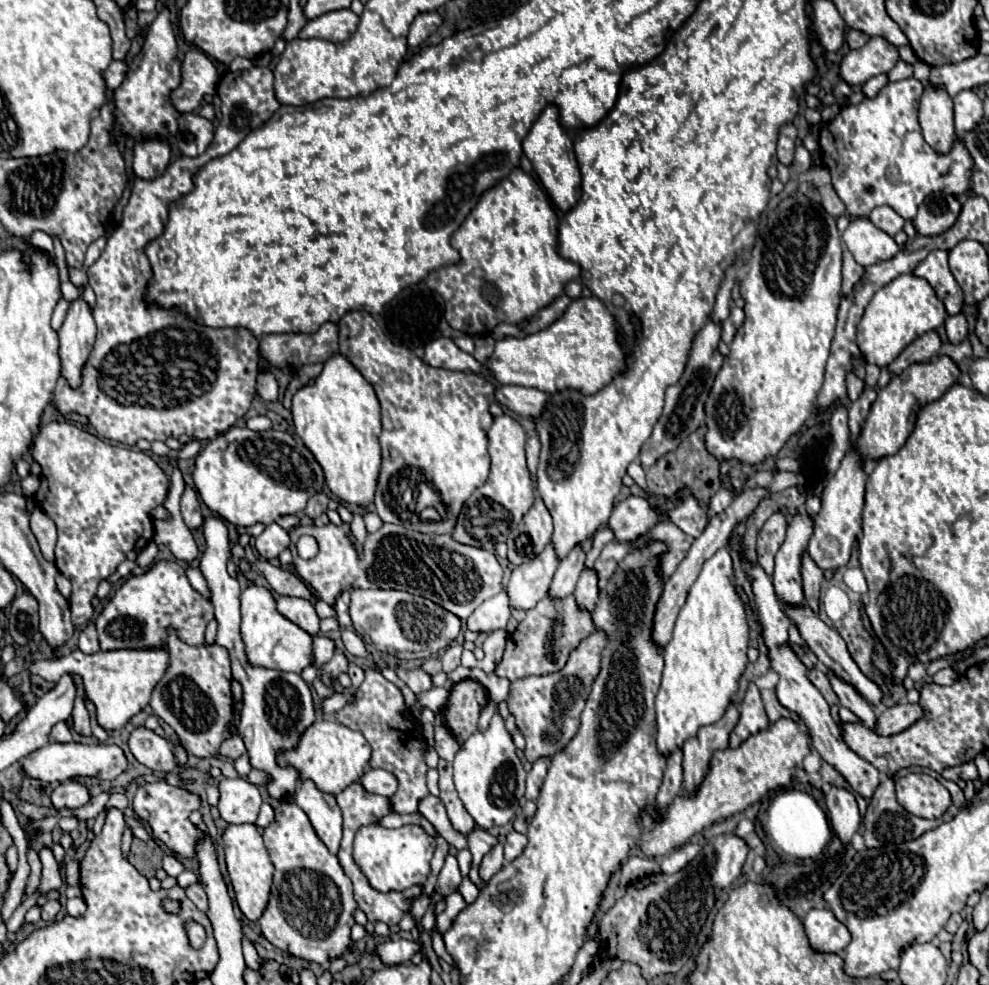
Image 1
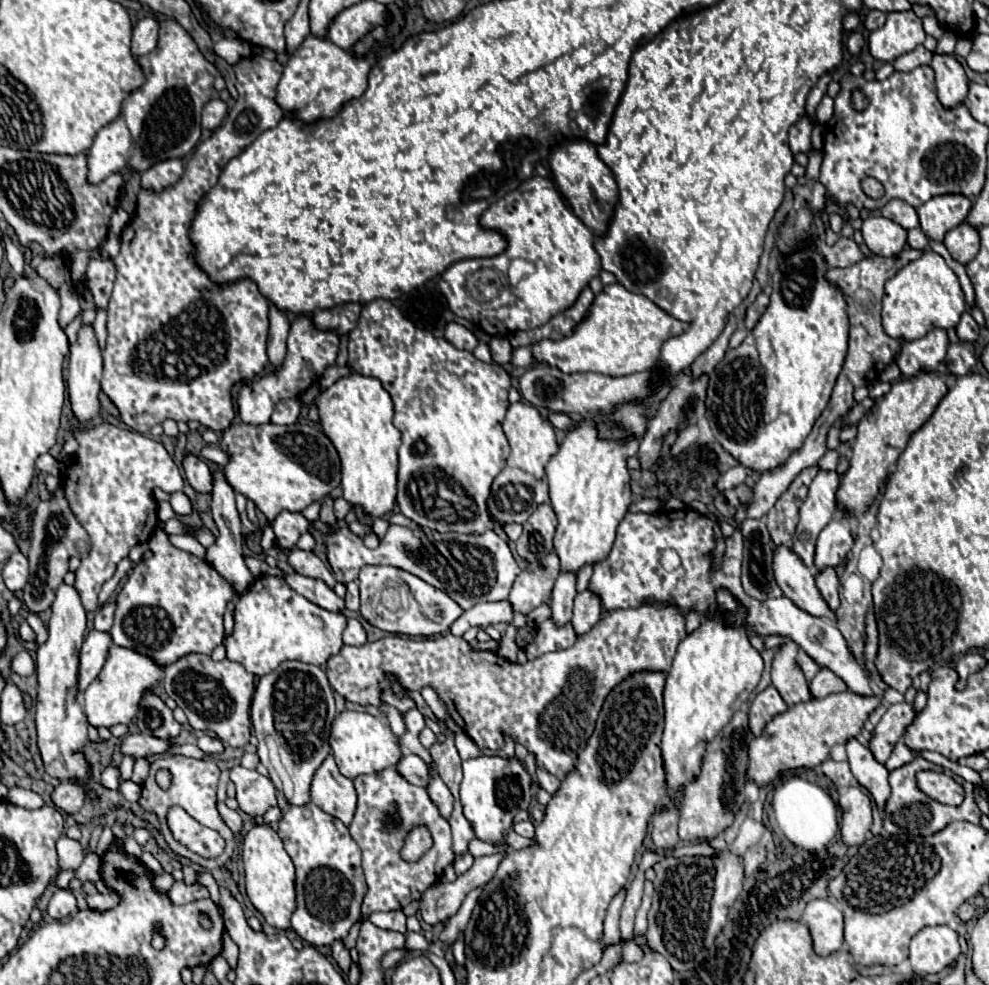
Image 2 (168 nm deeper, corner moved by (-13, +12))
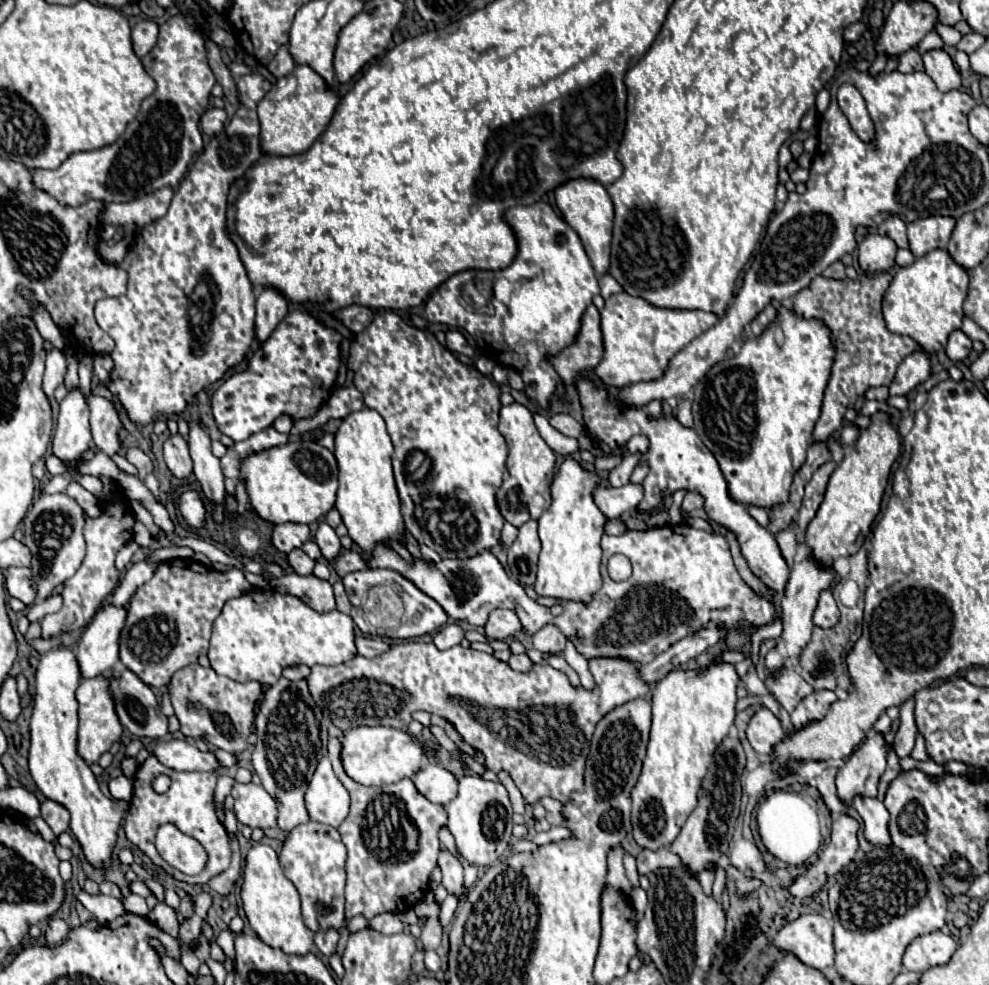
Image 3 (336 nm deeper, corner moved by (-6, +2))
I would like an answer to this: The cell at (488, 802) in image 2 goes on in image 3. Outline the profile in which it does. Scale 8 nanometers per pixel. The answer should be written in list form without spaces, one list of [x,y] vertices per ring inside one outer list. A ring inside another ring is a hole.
[[[462,773],[454,775],[458,781],[458,795],[446,805],[448,811],[448,829],[452,831],[458,851],[470,863],[482,867],[492,865],[510,845],[512,839],[512,803],[508,791],[498,781],[486,781],[480,775]]]

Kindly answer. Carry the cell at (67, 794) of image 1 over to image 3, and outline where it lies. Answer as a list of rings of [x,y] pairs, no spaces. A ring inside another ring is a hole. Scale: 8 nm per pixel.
[[[46,799],[42,803],[42,819],[52,827],[52,831],[56,835],[64,833],[68,827],[70,827],[70,813],[64,805],[52,801],[52,799]]]

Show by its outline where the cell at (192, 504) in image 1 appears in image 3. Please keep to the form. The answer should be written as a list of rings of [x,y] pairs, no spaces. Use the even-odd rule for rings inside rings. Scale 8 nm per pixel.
[[[172,435],[164,443],[164,461],[176,479],[186,479],[192,475],[192,459],[188,445],[180,435]]]

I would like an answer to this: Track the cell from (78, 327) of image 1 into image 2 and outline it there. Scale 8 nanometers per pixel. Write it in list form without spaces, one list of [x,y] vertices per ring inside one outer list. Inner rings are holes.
[[[83,325],[79,331],[77,343],[71,345],[71,363],[69,363],[69,375],[67,375],[67,389],[69,389],[69,401],[71,401],[71,411],[73,417],[81,423],[87,425],[99,415],[99,391],[101,391],[101,371],[103,371],[103,359],[101,351],[93,333],[91,325]]]

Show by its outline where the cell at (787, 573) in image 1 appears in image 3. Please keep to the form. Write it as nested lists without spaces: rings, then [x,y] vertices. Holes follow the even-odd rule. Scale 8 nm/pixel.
[[[828,461],[826,465],[822,465],[812,475],[812,479],[806,485],[806,495],[802,499],[802,507],[800,507],[800,515],[798,515],[798,529],[802,531],[802,535],[806,533],[808,523],[814,519],[814,515],[816,515],[816,511],[818,511],[822,499],[824,499],[826,485],[828,485],[828,479],[834,473],[834,469],[836,469],[836,463],[834,461]]]

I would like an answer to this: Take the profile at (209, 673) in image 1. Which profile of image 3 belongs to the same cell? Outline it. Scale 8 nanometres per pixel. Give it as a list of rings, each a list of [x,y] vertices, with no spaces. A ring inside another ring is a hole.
[[[194,663],[174,673],[174,677],[168,683],[168,695],[174,713],[182,725],[180,731],[186,737],[204,739],[210,745],[228,753],[242,753],[248,747],[246,739],[254,723],[254,709],[262,697],[262,687],[256,681],[238,683]]]

